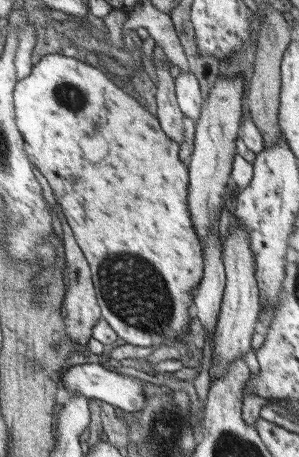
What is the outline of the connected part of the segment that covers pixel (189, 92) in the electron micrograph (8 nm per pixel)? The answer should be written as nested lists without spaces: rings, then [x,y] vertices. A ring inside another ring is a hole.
[[[179,72],[174,76],[173,87],[178,109],[182,115],[196,122],[203,102],[196,78],[190,72]]]

